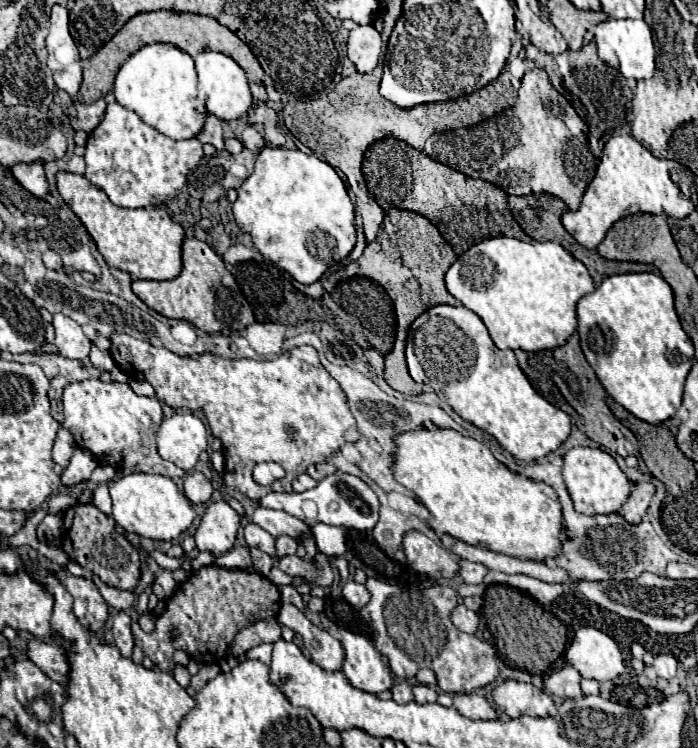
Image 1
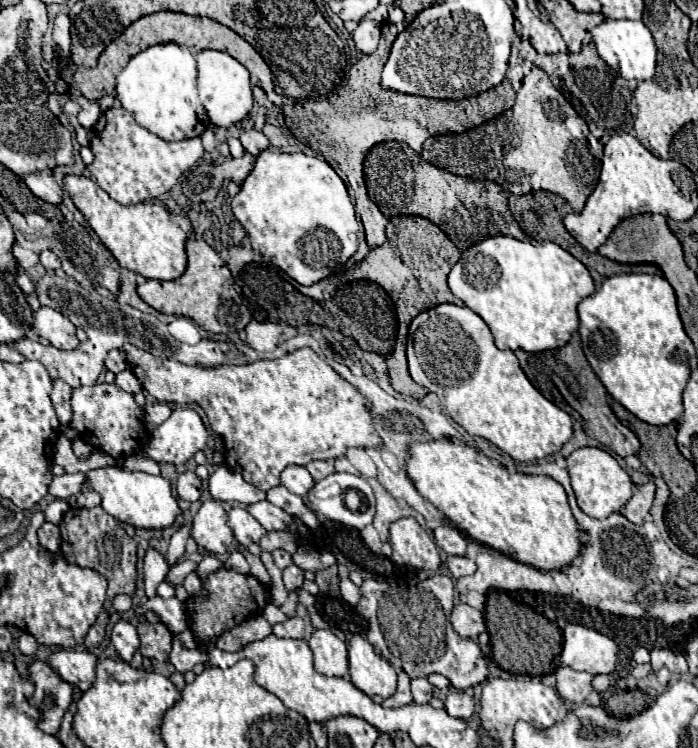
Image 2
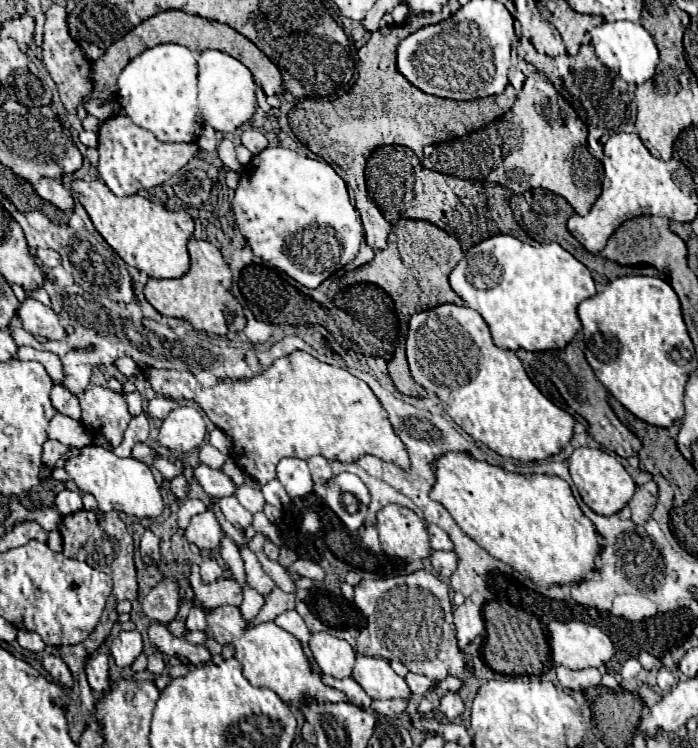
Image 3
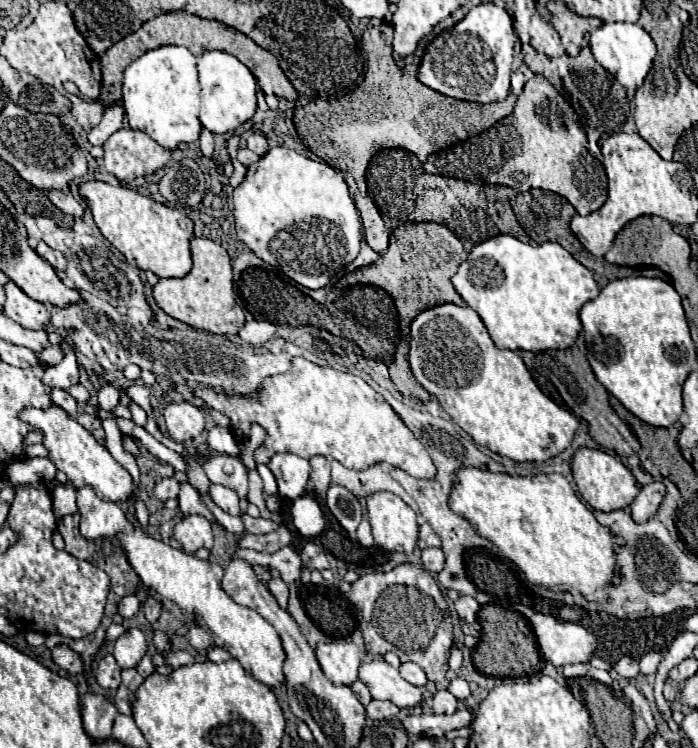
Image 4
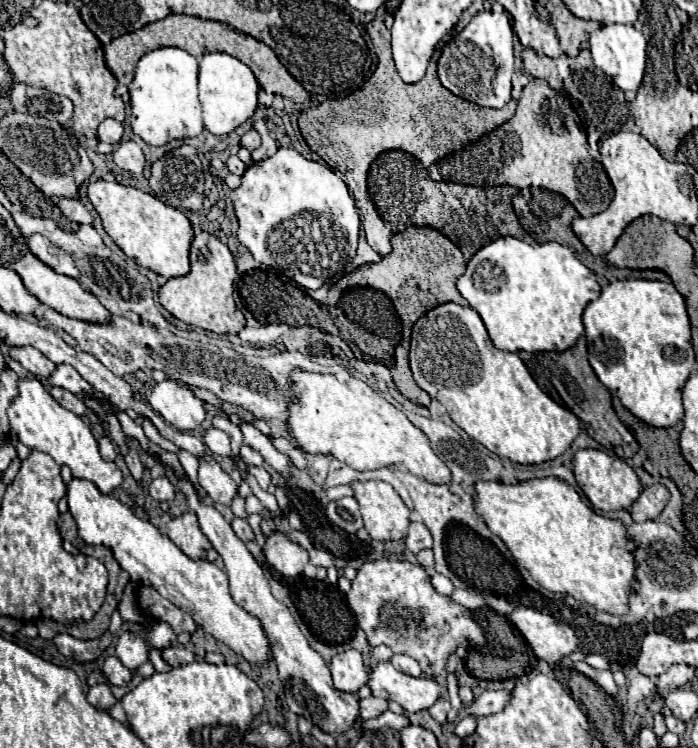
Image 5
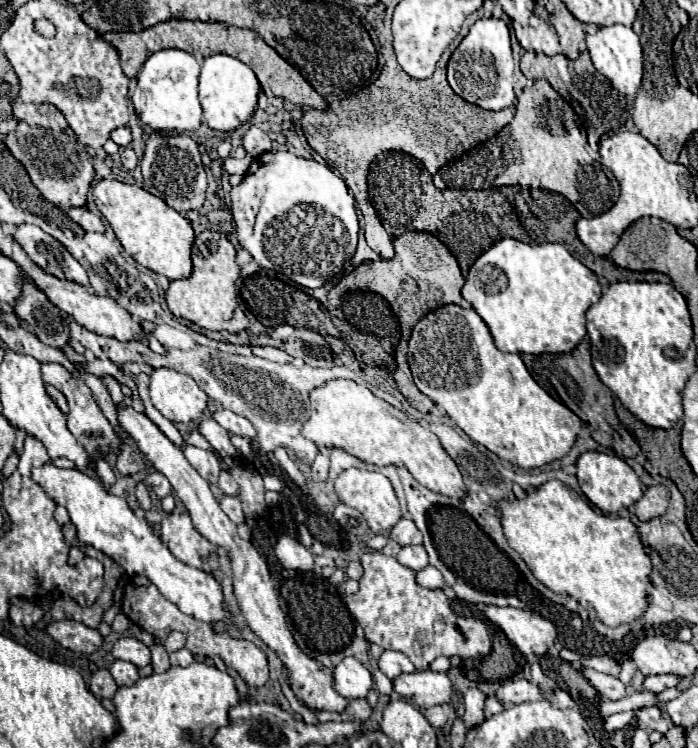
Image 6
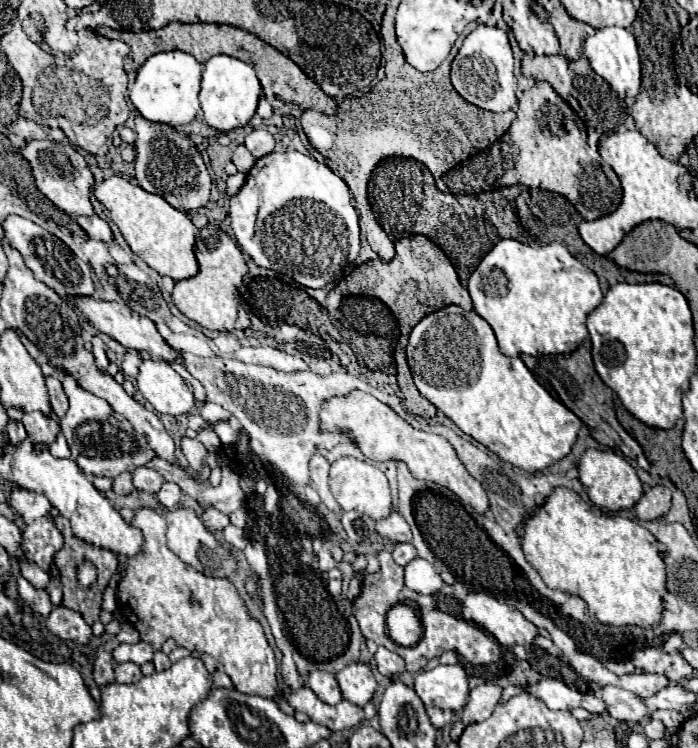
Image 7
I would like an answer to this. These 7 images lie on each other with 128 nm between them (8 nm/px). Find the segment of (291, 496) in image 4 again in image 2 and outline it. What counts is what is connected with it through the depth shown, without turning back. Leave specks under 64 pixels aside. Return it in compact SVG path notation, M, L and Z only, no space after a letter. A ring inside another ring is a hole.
M296 464L284 468L284 472L280 474L280 478L282 478L282 484L284 484L292 494L298 494L298 496L302 496L302 498L304 498L304 496L312 490L312 486L314 486L314 480L312 480L310 472L308 472L304 466L296 466Z

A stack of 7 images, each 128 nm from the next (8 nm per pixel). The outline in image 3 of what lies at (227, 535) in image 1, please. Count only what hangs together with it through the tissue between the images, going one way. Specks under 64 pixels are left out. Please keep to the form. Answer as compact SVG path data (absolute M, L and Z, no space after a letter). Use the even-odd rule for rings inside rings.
M210 510L194 516L188 528L184 530L184 538L204 550L216 548L220 544L220 536L222 536L222 528Z

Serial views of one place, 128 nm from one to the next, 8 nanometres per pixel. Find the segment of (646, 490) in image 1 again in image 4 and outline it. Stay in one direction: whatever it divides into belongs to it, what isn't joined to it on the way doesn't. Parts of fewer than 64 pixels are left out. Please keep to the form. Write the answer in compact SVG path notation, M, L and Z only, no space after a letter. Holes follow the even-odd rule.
M652 482L648 486L642 486L638 498L630 506L632 508L632 520L642 524L648 518L652 518L664 500L664 494L666 494L666 488L662 482Z

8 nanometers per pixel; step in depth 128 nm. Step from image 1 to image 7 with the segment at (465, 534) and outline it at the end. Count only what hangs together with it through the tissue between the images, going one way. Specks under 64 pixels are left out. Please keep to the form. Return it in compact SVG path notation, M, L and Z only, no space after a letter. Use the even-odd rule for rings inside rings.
M554 488L546 504L538 508L538 514L520 526L520 536L526 558L542 574L544 582L550 588L580 596L588 604L590 614L602 624L636 624L642 628L652 628L660 622L664 612L662 596L666 592L666 566L656 538L638 522L618 514L602 514L586 504L576 492L568 488Z

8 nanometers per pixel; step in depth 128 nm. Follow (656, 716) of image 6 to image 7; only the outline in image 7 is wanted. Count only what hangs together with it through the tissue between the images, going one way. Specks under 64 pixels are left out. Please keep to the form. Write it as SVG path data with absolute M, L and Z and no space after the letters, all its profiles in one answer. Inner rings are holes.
M604 686L600 688L602 700L608 706L608 714L622 722L642 722L646 724L650 720L650 712L644 706L644 702L634 696L632 692L626 692L616 686Z

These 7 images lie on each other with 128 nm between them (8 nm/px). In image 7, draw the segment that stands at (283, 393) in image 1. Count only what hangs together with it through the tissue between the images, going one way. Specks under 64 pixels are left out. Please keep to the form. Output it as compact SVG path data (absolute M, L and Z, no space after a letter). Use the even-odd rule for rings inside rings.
M354 390L350 396L334 396L322 404L320 422L322 422L322 430L342 430L342 428L350 430L350 434L354 436L358 448L362 450L366 458L376 460L376 462L402 460L408 464L410 472L416 478L446 486L466 506L472 506L478 514L486 514L488 496L482 484L468 474L468 470L456 456L456 450L452 448L452 444L438 434L428 434L424 430L412 428L390 406L382 404L374 396L358 392L358 390Z

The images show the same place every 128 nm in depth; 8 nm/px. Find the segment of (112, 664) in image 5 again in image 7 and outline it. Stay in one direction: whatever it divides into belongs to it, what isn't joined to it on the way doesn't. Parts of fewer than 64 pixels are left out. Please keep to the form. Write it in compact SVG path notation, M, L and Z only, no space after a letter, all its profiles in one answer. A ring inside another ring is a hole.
M124 662L124 664L118 664L114 668L114 674L116 674L116 682L120 684L132 684L132 682L138 682L142 678L142 672L140 672L140 666L132 664L132 662Z

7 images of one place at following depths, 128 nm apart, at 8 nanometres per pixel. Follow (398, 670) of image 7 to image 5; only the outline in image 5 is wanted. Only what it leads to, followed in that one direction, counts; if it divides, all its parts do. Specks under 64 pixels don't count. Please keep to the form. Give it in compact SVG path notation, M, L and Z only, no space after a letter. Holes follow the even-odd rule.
M394 654L394 656L390 658L390 662L392 662L392 666L394 666L396 670L400 670L400 672L404 672L404 674L410 674L410 676L420 676L420 674L422 674L418 662L412 660L410 656Z

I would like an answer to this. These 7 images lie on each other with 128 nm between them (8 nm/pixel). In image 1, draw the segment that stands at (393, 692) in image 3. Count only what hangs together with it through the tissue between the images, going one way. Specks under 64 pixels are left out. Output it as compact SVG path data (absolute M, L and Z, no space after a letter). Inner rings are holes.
M342 630L342 646L346 650L342 672L354 688L370 694L392 688L392 674L384 666L382 654L366 636Z

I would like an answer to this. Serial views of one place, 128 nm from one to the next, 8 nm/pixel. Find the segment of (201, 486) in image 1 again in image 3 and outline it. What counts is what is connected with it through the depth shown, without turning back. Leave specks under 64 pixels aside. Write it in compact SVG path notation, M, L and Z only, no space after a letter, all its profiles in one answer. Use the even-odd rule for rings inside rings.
M180 474L180 476L176 476L176 478L172 478L170 480L170 490L176 494L176 498L186 498L186 494L188 494L188 482L186 482L186 478Z

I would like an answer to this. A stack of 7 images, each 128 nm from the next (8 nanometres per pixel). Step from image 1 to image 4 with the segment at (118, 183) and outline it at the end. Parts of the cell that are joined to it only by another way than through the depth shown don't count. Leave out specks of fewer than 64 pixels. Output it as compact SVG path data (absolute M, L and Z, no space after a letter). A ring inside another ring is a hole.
M122 128L112 134L104 148L104 168L120 182L146 176L170 160L170 150L158 146L148 134Z

